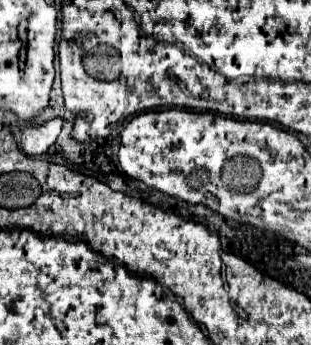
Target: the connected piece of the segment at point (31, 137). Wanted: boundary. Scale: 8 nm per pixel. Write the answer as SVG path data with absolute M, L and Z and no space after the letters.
M49 120L26 128L21 136L21 148L29 156L43 154L59 136L61 120Z

